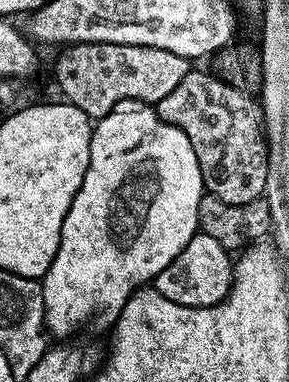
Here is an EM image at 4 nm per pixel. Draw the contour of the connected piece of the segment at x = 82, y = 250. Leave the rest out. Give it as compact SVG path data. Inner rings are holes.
M134 104L129 108L114 110L112 113L104 115L103 118L97 119L90 131L90 159L88 160L88 168L84 172L82 187L76 192L76 196L68 208L68 216L64 216L62 235L60 236L60 244L58 245L56 256L52 260L48 272L40 280L42 283L42 299L46 309L47 331L53 337L54 334L58 337L55 339L70 340L73 339L70 337L89 318L117 319L126 301L137 290L141 290L143 286L153 283L154 277L160 272L164 272L164 268L168 268L168 264L172 264L172 260L176 260L176 256L180 256L180 252L184 252L184 248L188 248L188 240L192 240L192 236L199 233L197 213L203 195L204 187L202 184L202 173L200 172L200 160L196 160L196 148L192 148L192 140L188 140L188 136L180 128L176 128L163 120L158 115L157 109L151 108L146 104Z

